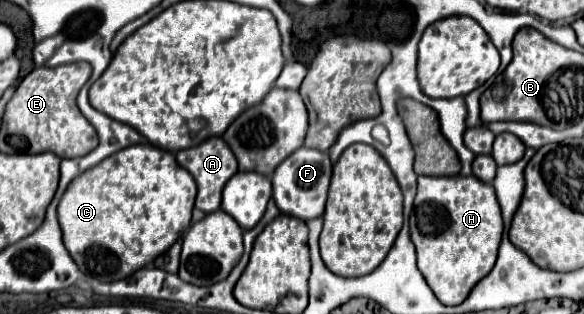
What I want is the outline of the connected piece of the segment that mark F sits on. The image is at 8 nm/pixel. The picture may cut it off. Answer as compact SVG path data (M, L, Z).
M301 147L295 153L291 153L273 173L271 183L273 183L273 199L279 207L281 213L299 217L303 221L315 219L323 215L325 209L325 199L327 199L327 189L329 189L329 179L331 179L331 159L325 151L319 149L307 149Z

